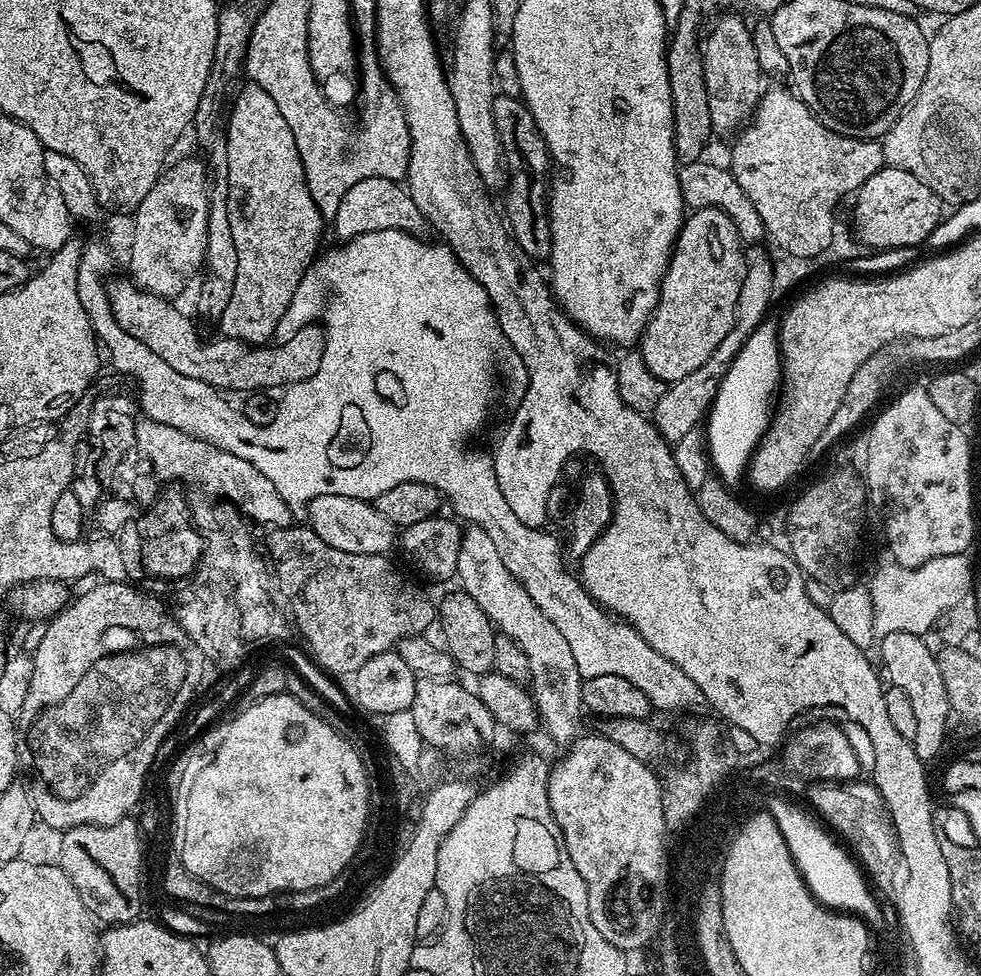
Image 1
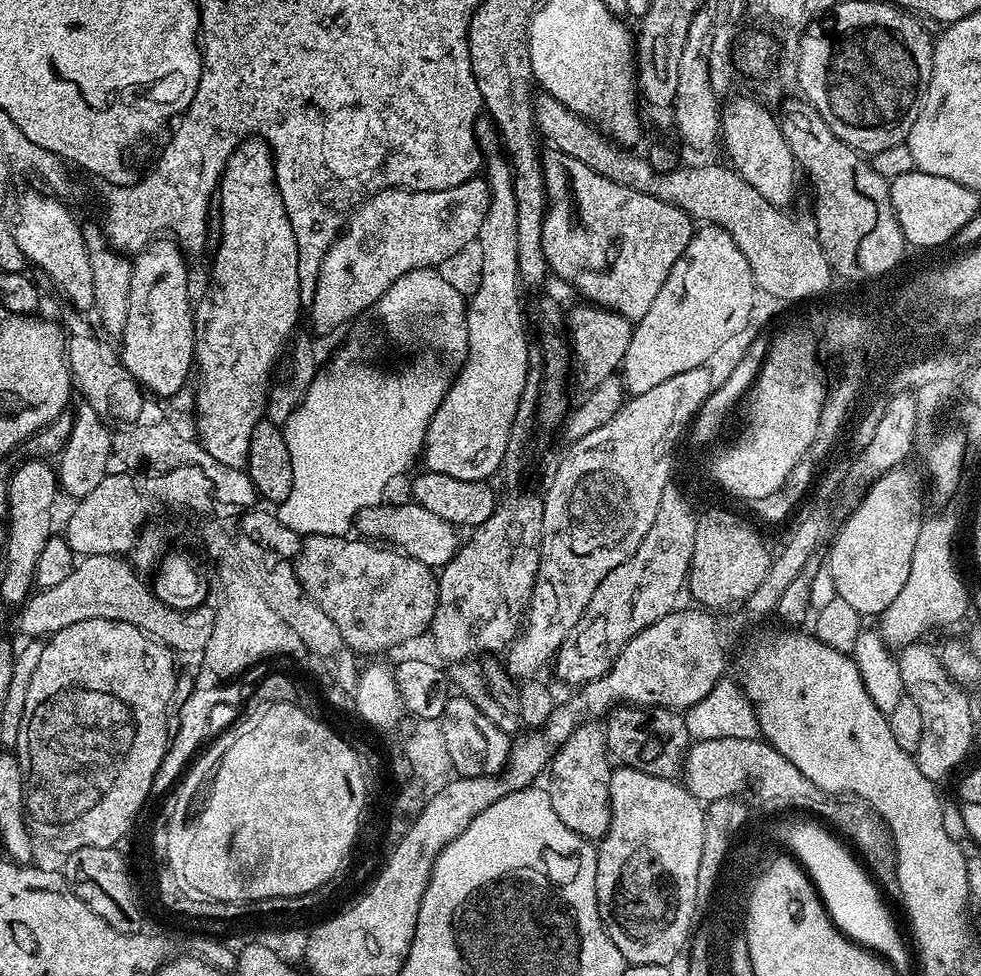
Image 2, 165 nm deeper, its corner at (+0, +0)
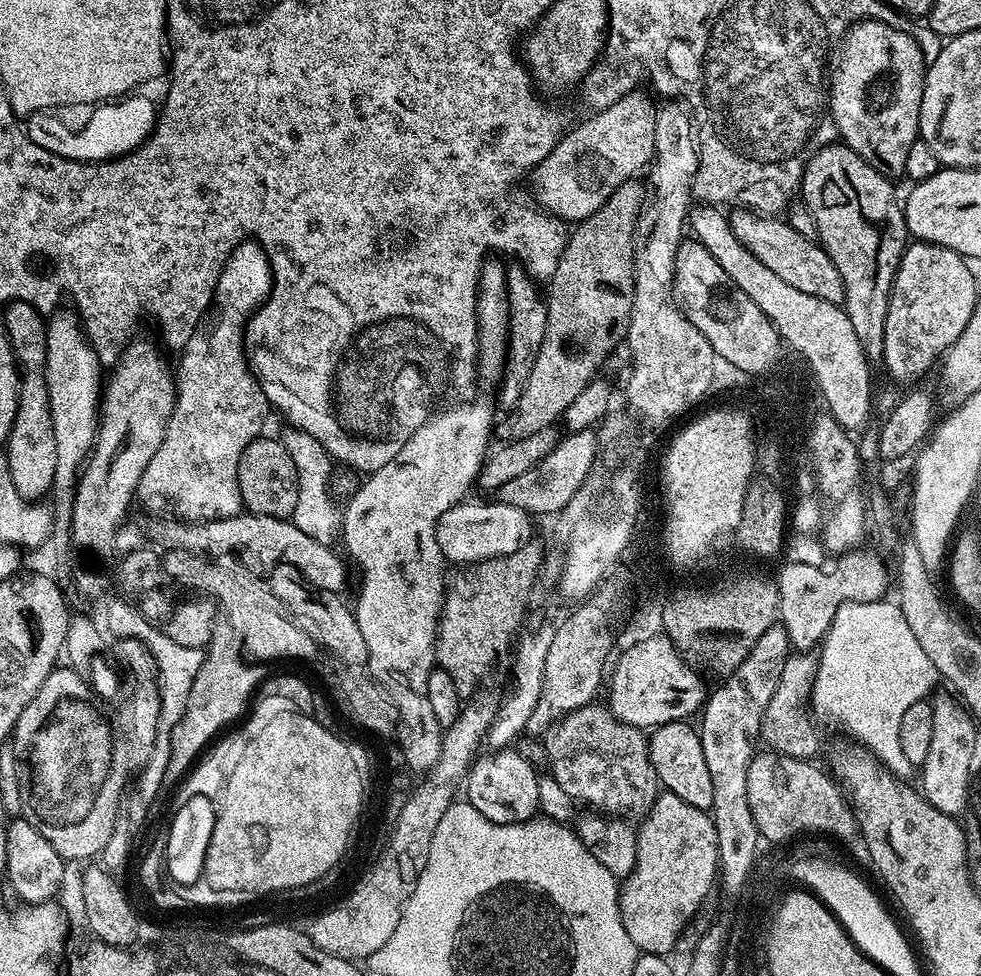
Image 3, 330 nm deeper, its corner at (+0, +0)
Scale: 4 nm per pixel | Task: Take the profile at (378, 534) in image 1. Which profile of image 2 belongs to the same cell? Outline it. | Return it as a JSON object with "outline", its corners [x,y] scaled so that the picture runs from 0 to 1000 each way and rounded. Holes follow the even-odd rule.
{"outline":[[[388,514],[376,520],[370,520],[363,528],[361,541],[367,544],[364,546],[368,550],[379,555],[401,553],[400,557],[417,572],[432,577],[436,582],[448,584],[461,575],[461,569],[465,566],[467,560],[466,542],[459,534],[452,534],[451,531],[438,526],[425,514],[417,515],[408,516],[403,520],[400,516]]]}

